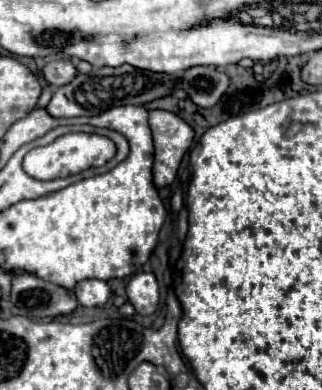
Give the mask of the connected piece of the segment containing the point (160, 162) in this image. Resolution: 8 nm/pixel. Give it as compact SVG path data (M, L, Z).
M162 109L150 111L148 117L154 137L154 185L158 189L171 185L176 178L180 161L194 141L194 129L178 115Z

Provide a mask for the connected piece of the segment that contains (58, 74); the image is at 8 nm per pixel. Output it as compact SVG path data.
M54 59L50 63L44 65L42 69L44 79L52 85L52 87L62 87L66 83L70 83L76 77L76 67L72 61L62 61L62 59Z

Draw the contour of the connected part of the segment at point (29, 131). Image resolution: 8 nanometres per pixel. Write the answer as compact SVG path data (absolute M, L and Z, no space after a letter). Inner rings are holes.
M34 109L26 119L14 123L8 129L2 143L4 145L24 145L36 137L46 135L50 129L58 125L66 125L66 119L54 119L46 113L46 109Z

